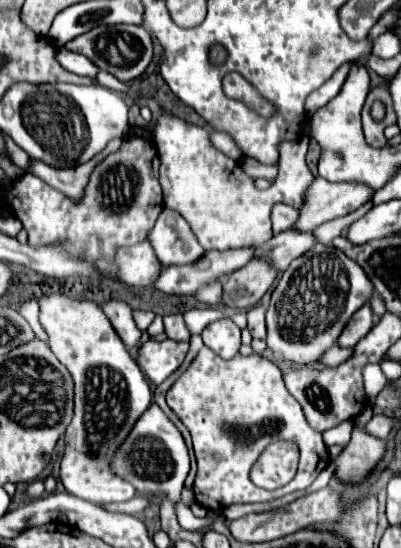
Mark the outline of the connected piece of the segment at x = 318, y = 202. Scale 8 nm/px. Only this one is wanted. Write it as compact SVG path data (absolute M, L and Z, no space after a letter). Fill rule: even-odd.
M316 178L306 192L306 208L300 210L300 220L296 224L302 232L312 232L328 220L348 216L350 212L372 200L374 188L354 182L328 182Z

